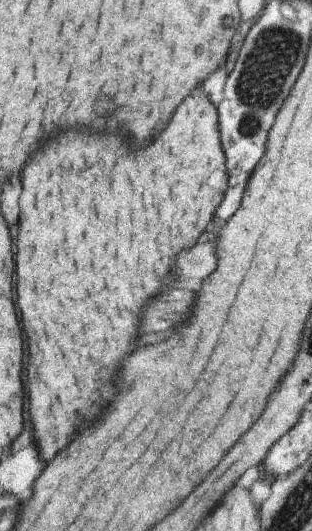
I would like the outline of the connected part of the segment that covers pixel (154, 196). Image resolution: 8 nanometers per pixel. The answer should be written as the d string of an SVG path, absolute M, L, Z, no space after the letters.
M202 88L192 90L184 98L184 102L176 108L170 124L166 130L146 148L130 154L126 146L114 138L114 136L90 136L86 130L70 130L66 134L60 134L58 138L52 138L48 144L44 144L24 166L22 170L22 192L20 192L20 216L18 216L18 232L16 232L16 306L20 310L20 322L24 336L28 338L28 366L26 366L26 378L28 378L28 412L34 428L34 440L38 446L38 452L46 462L54 458L56 452L60 452L72 436L80 430L80 426L90 424L90 420L98 418L100 410L110 402L110 398L116 396L116 380L118 378L118 364L124 360L128 352L136 348L136 328L140 320L142 306L152 300L156 294L164 290L172 282L174 272L174 258L180 250L192 248L196 244L196 238L208 224L208 220L214 214L214 208L220 204L220 198L226 190L225 156L219 139L216 112L212 114L212 106L208 102L208 96L202 92Z

